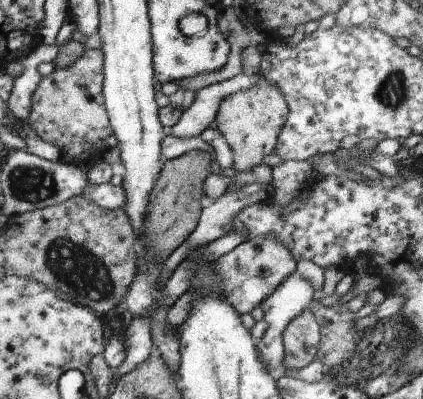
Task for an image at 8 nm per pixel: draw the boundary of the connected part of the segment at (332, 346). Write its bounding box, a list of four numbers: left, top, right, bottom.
[309,300,361,369]

